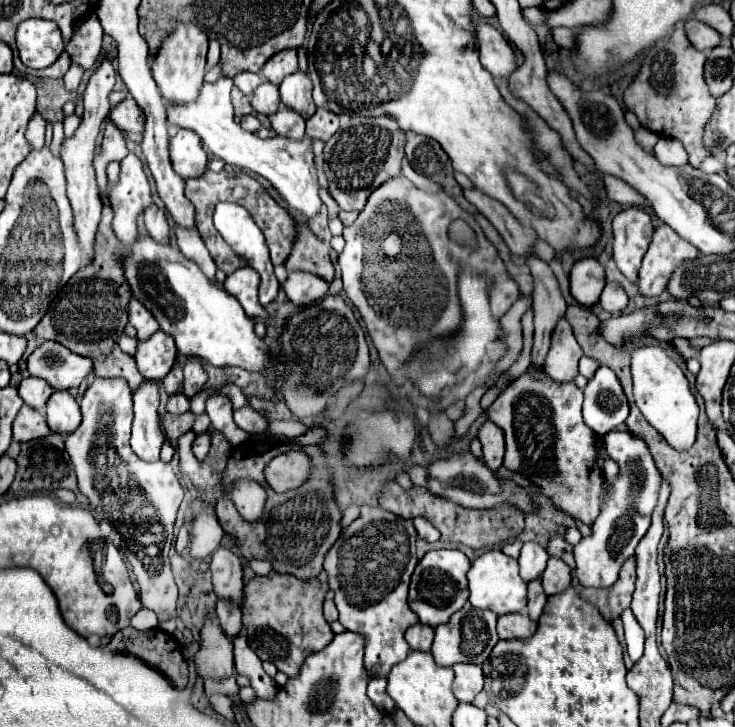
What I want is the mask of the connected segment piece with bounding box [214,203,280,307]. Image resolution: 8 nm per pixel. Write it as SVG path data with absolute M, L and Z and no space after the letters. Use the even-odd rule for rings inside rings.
M218 203L216 209L214 209L214 227L224 237L224 241L234 249L234 253L244 257L244 259L248 259L250 267L254 267L260 273L260 277L262 277L262 283L260 283L260 305L266 307L270 301L276 299L280 283L278 283L278 279L274 275L274 267L272 267L272 261L270 261L270 255L268 255L268 245L264 241L264 235L260 231L260 227L254 223L250 213L238 203Z

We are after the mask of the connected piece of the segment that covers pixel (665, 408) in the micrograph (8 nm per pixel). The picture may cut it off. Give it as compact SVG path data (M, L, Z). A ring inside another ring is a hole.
M646 345L632 351L632 373L634 373L634 397L636 405L646 421L664 435L674 449L688 449L696 441L698 403L690 391L688 379L682 369L666 355L662 347Z

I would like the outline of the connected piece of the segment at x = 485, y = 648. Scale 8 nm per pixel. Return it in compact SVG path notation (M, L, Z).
M466 603L460 611L456 611L450 621L442 623L436 627L436 637L432 643L432 657L438 665L442 667L452 667L456 663L474 663L482 665L484 659L492 653L494 645L498 643L498 633L496 633L496 613L492 611L482 611Z

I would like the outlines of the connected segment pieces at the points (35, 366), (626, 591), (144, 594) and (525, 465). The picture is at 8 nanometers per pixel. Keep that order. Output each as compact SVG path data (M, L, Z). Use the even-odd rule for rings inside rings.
M44 341L28 357L28 373L32 377L46 379L52 389L78 387L82 379L92 371L92 359L80 357L68 351L56 341Z
M634 557L628 559L620 571L618 583L608 589L582 589L582 597L594 603L606 621L620 617L622 609L630 605L636 581L636 561Z
M126 555L126 559L132 565L132 571L138 579L142 607L152 609L160 621L174 619L178 589L176 589L166 555L160 557L160 567L156 569L156 573L150 573L136 555Z
M528 257L528 267L534 277L534 347L532 365L524 375L508 385L506 391L488 409L490 421L494 421L506 435L504 467L524 475L534 483L540 493L552 501L552 505L574 521L592 525L608 499L606 481L598 467L596 435L582 419L582 391L574 383L558 383L544 373L546 353L550 351L552 329L566 313L566 301L558 289L558 281L552 269L536 259Z

